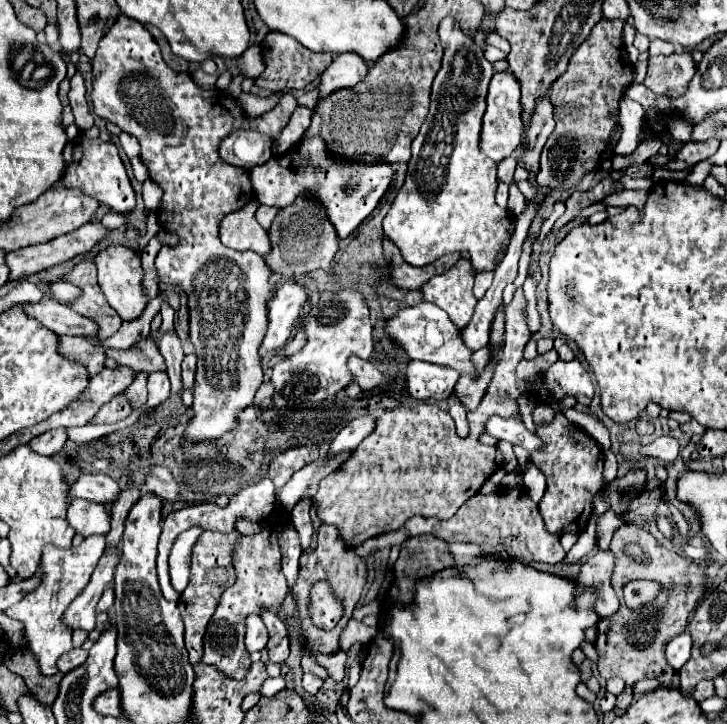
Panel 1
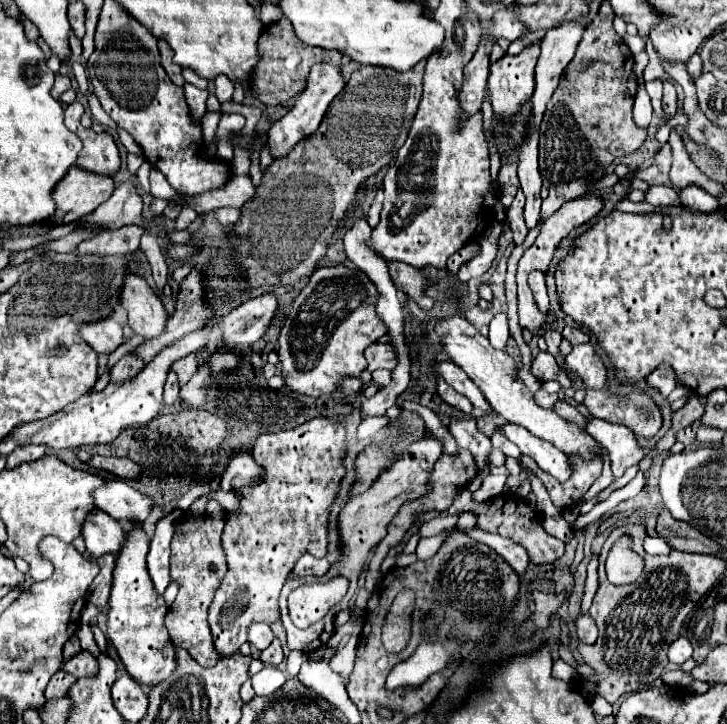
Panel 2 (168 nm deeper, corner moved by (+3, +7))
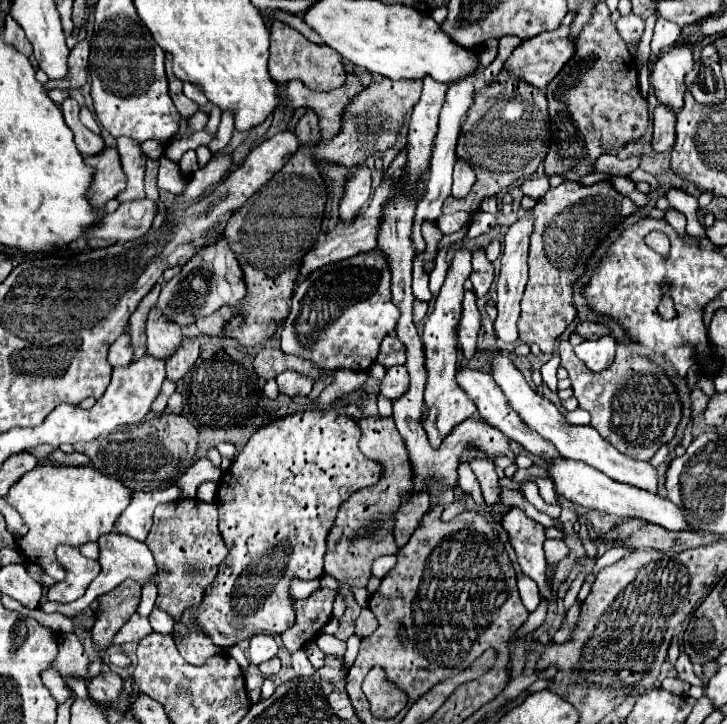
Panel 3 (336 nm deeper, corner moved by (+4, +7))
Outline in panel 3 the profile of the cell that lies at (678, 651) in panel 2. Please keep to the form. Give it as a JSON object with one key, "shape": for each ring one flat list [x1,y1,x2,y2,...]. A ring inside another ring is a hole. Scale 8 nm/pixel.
{"shape":[[684,652,680,654,680,658,678,658,678,662,676,662,676,672,678,672,678,678,680,678,682,682,688,682,691,686,703,686,702,681,694,674,694,668,692,668,690,658,688,658]]}

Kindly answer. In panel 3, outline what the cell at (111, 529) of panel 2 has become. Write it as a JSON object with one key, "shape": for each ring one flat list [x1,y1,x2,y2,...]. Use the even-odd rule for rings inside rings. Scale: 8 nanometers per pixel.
{"shape":[[110,532,110,534,100,536,98,546,100,546,100,566,102,566,102,570,100,570,100,574,90,582,86,594,84,594,80,600,70,602,70,604,58,604,58,602,46,601,40,603,39,608,42,608,44,612,60,612,60,614,64,614,64,616,68,616,68,618,74,618,74,616,80,616,80,614,92,604,94,598,98,598,98,596,110,592,112,588,116,588,118,584,122,584,122,582,128,580,128,578,130,578,130,580,136,580,136,582,140,582,140,584,146,584,146,582,156,580,158,568,156,568,156,562,154,562,154,556,152,556,150,548,148,548,144,542,132,540,132,538,128,538,128,536,124,536,124,534,118,534,118,532]]}

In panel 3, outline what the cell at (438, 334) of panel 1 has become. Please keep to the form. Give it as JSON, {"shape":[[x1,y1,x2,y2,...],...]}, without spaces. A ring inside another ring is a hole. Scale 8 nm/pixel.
{"shape":[[506,356,494,358,494,362,492,362,492,378,504,390,510,406,520,414,520,418,532,430,536,430,542,438,546,438,548,442,552,442,564,458,586,462,588,466,598,468,600,472,604,472,606,476,610,476,616,482,632,484,632,486,636,486,640,490,658,494,658,472,656,472,656,468,650,462,640,462,640,460,632,460,632,458,624,456,612,444,608,444,606,440,602,440,602,436,592,426,572,426,572,424,568,424,564,420,562,412,556,410,554,404,550,404,546,398,540,398,540,394,536,394,528,386,528,382,524,380,522,372,516,370,516,366]]}

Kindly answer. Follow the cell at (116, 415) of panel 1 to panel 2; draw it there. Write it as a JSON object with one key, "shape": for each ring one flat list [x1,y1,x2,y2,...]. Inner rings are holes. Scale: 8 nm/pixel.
{"shape":[[123,356,111,368,111,382,125,382,125,380,137,376,137,372,141,372,141,368,143,368,143,360,133,358,133,356]]}

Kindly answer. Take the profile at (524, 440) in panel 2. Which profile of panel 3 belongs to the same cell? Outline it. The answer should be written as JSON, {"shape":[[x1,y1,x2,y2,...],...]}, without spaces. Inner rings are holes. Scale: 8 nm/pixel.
{"shape":[[566,458,556,460,550,466,550,476,554,480,558,494,562,494,564,498,580,504,586,510,598,510,602,514,614,514,618,518,640,518,644,522,658,524,658,526,672,530,672,532,696,532,696,530,692,530,692,526,686,524,686,520,684,520,680,508,676,508,676,504,672,504,666,498,660,498,656,494,642,492,636,486,610,480,608,476,604,476,602,472,598,472,596,468,592,468,584,462,566,460]]}

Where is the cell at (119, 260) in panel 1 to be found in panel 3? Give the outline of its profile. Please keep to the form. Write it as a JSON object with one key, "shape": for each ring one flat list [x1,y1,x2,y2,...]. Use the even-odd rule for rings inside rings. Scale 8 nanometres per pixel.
{"shape":[[152,308,148,316,148,326,146,326,146,336,148,336,148,354,168,360,180,346,182,342,182,330,178,324,168,322,160,308]]}

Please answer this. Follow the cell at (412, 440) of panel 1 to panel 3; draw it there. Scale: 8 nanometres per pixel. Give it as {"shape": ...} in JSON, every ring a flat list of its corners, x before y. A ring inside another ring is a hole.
{"shape":[[419,492,412,496,408,501,394,513,394,536,396,544,404,546,416,526,420,524,422,516,430,510,430,498,427,492]]}

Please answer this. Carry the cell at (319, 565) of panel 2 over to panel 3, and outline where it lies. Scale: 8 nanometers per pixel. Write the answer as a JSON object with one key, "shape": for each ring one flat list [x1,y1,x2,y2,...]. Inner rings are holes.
{"shape":[[292,580,292,596,294,598,308,598,312,592,320,588,320,580]]}

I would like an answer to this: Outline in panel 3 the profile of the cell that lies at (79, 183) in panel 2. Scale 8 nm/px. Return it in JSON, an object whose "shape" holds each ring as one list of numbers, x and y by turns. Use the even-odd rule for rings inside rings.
{"shape":[[104,148,96,156,84,158,88,166,96,168,94,182,90,188,90,202,96,208,104,208,108,200,116,198,126,188,126,176,120,166,120,156,116,148]]}

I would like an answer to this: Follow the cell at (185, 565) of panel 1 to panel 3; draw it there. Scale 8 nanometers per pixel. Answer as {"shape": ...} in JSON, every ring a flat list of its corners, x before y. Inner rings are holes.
{"shape":[[156,608,156,610,150,614,150,624,152,624,152,628,154,628,156,632,168,634,168,636,174,638,174,620,172,620,164,610,158,610,158,608]]}

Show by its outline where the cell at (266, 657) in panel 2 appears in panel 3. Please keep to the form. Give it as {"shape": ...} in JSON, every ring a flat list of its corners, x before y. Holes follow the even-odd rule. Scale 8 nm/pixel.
{"shape":[[278,656,272,658,272,660,268,660,268,662,262,662,262,664,258,666,258,670,260,670,260,674,262,674,264,678,278,674,278,670,280,670,280,660,278,660]]}

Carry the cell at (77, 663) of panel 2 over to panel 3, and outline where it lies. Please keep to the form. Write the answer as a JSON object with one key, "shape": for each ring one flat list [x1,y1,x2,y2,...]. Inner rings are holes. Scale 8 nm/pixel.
{"shape":[[110,672,110,674,100,674,92,678,88,684,88,692,100,704,114,704,122,694,122,686,124,686,124,680,118,674]]}

